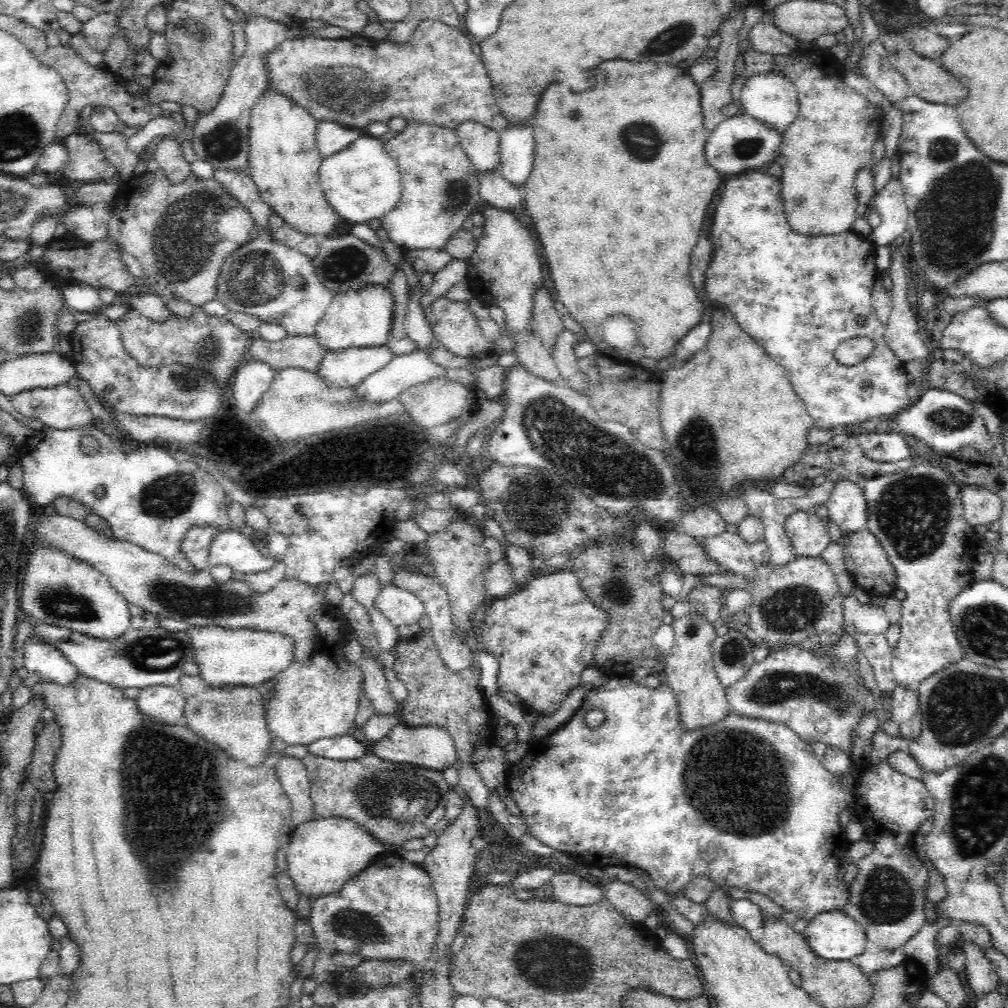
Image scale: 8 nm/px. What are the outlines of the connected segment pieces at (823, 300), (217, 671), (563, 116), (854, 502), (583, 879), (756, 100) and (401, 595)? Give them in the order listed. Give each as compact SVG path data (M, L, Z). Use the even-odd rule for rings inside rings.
M765 169L760 172L740 173L736 178L728 180L724 184L724 189L720 193L720 200L717 203L714 216L712 216L712 226L710 226L710 238L712 238L712 243L714 244L714 256L710 258L708 272L706 272L706 286L704 286L706 294L708 294L708 300L716 302L716 304L722 304L724 308L728 309L728 312L734 315L734 319L738 321L743 332L750 334L752 340L756 340L770 358L778 358L778 364L782 364L786 368L785 371L792 381L795 392L804 401L806 410L812 417L812 427L818 430L832 430L833 428L842 427L847 430L848 427L856 426L856 424L867 420L892 419L904 411L910 400L906 393L908 392L909 382L906 378L905 363L899 361L896 355L888 348L888 345L882 341L885 325L878 321L874 311L872 289L878 274L882 272L876 266L877 248L872 243L872 238L868 235L864 236L856 233L854 230L846 230L847 232L841 234L826 235L804 235L794 232L794 229L789 225L786 212L782 208L783 201L779 179L773 175L766 174ZM861 336L871 338L875 342L874 350L870 353L870 356L860 364L854 364L854 366L840 364L835 357L835 350L840 346L840 343L846 342L852 337Z
M192 626L186 631L196 653L194 661L200 667L200 677L212 687L262 685L288 670L296 660L294 639L281 632L222 626Z
M610 60L610 62L598 64L592 72L594 72L594 78L598 78L598 84L592 86L590 90L572 92L566 84L550 84L546 88L546 92L542 94L542 100L538 100L538 110L534 112L534 118L530 121L535 136L535 154L533 170L523 185L524 194L526 194L524 196L526 200L525 210L534 223L534 228L536 228L540 243L542 243L541 246L544 248L544 255L550 262L550 276L552 276L551 282L554 283L554 290L556 290L556 300L560 300L570 311L572 318L584 326L586 336L597 347L597 352L604 352L606 346L601 341L600 334L596 332L600 328L600 324L610 316L618 316L618 314L628 316L634 324L638 324L636 326L638 342L629 351L631 358L629 362L637 364L640 358L661 359L675 354L675 346L678 340L690 332L690 328L694 328L700 323L700 318L704 314L704 304L700 302L696 290L690 284L690 274L688 274L690 256L692 256L690 252L694 250L694 246L696 246L696 242L700 238L700 230L702 230L704 218L708 214L708 206L710 206L712 198L717 194L722 180L716 169L706 162L706 156L704 156L704 146L708 138L706 138L702 126L703 112L700 92L702 88L692 79L688 70L680 66L674 66L672 62L654 64L654 62ZM644 128L654 130L652 138L650 138L648 132L644 132ZM640 284L654 284L654 288L642 288L642 290L646 290L648 298L630 300L630 294L632 294L630 290L632 288L626 288L626 286L640 286Z
M842 479L835 483L826 505L829 518L842 532L855 533L867 526L867 502L863 488L855 482Z
M560 872L551 878L551 883L553 886L552 897L558 902L563 902L570 906L588 906L596 904L604 895L603 886L596 884L592 878L579 872Z
M782 71L756 72L744 81L738 100L741 112L765 122L766 125L778 131L786 130L796 120L799 110L797 92L792 81L786 78Z
M396 585L383 586L375 606L395 627L412 626L425 617L424 603L414 593Z

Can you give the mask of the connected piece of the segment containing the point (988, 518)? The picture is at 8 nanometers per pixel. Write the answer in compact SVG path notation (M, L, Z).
M976 485L961 486L963 513L973 527L978 524L992 524L1001 517L1001 498L992 490Z

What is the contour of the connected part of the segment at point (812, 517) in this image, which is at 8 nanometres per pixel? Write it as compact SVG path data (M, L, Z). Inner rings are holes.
M794 511L785 522L796 557L820 557L833 542L832 531L815 511Z

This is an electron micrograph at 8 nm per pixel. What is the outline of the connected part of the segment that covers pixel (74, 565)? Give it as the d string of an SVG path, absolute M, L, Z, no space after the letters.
M28 543L26 570L22 578L22 592L19 608L22 614L34 616L37 622L44 622L60 628L70 629L94 639L113 641L120 638L130 626L130 611L125 598L110 584L106 575L98 572L89 564L62 552L60 547L34 545Z

